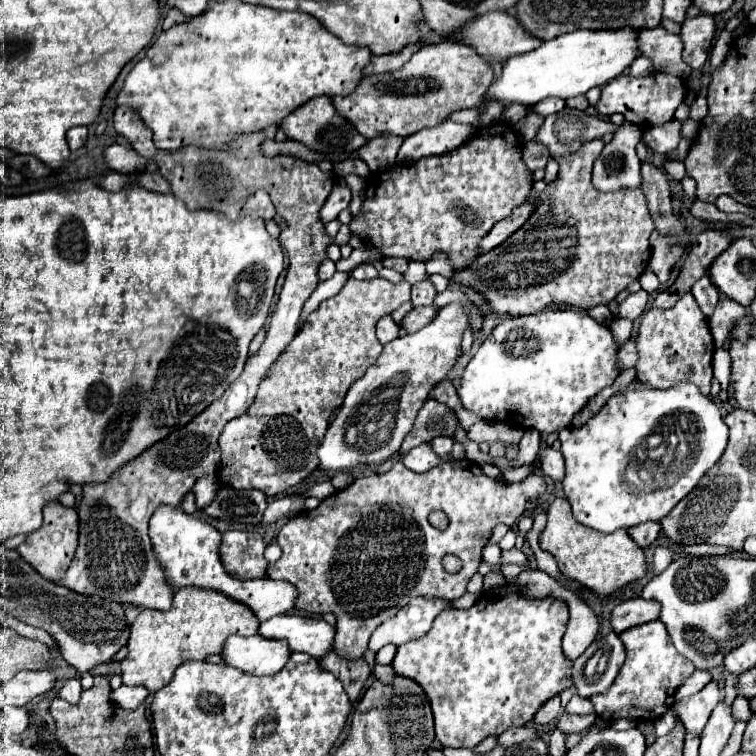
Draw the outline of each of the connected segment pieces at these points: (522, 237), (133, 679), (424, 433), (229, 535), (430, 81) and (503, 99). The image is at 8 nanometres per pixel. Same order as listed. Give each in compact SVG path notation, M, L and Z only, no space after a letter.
M597 138L585 144L575 156L559 158L559 176L537 196L535 210L529 220L503 244L487 254L477 256L467 268L453 270L453 280L479 292L495 314L509 316L537 314L553 306L591 310L599 304L609 304L621 290L629 286L629 282L637 280L651 258L649 236L655 230L655 222L647 210L647 198L639 188L605 194L591 184L591 168L603 146L605 142Z
M197 586L181 588L167 612L145 608L131 624L131 636L127 642L129 654L121 662L123 684L143 684L149 692L157 692L159 688L167 686L181 662L203 660L207 654L219 654L223 640L229 634L253 636L257 628L259 620L253 610L241 602L235 602L233 598L227 598L223 592Z
M427 400L419 410L411 432L405 436L399 452L409 452L411 448L433 440L435 436L453 436L455 432L455 418L445 410L445 404L437 400Z
M229 530L223 534L219 556L225 570L239 580L255 580L267 576L267 560L263 556L265 540L259 532Z
M445 40L441 44L423 46L421 50L417 50L411 56L411 60L407 64L403 64L403 68L399 68L395 72L365 76L349 96L333 96L331 102L333 102L335 110L345 120L349 120L359 130L359 134L365 136L367 140L377 138L381 134L393 134L393 136L407 138L427 126L435 126L435 124L443 122L455 110L477 108L483 102L483 88L487 88L487 84L491 80L493 80L493 68L483 58L477 60L477 52L471 46L465 46L465 44L461 46L461 44L453 44L453 42Z
M621 28L619 32L575 30L571 34L557 36L531 52L503 60L501 76L491 82L485 98L501 104L519 102L533 106L551 96L565 100L569 96L585 94L589 88L603 86L619 76L637 58L635 40L637 32L631 32L631 28Z

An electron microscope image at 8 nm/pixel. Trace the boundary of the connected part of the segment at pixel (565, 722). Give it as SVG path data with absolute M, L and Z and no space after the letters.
M563 712L557 720L557 730L571 734L571 732L583 732L583 728L587 728L593 722L593 716L575 716L575 714L567 714Z

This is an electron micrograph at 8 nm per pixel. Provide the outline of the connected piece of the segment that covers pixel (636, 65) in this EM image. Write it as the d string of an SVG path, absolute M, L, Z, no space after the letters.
M645 57L637 58L628 69L629 74L633 77L649 75L653 71L651 61Z

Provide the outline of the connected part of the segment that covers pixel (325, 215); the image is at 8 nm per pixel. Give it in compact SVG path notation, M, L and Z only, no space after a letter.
M345 180L335 182L335 186L333 186L333 190L331 190L331 194L329 194L329 198L325 200L325 204L323 204L321 210L319 210L321 220L323 220L325 224L331 222L331 220L337 220L339 212L349 206L349 200L351 200L351 192L349 192Z

